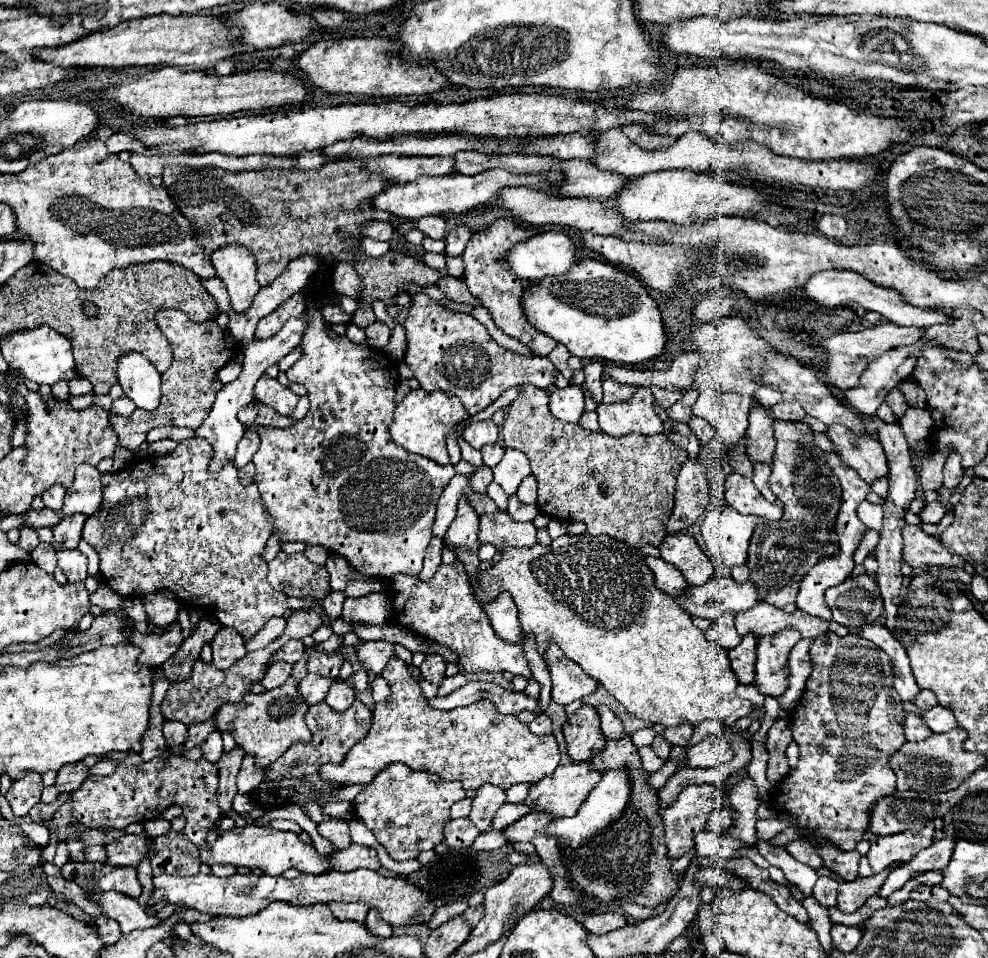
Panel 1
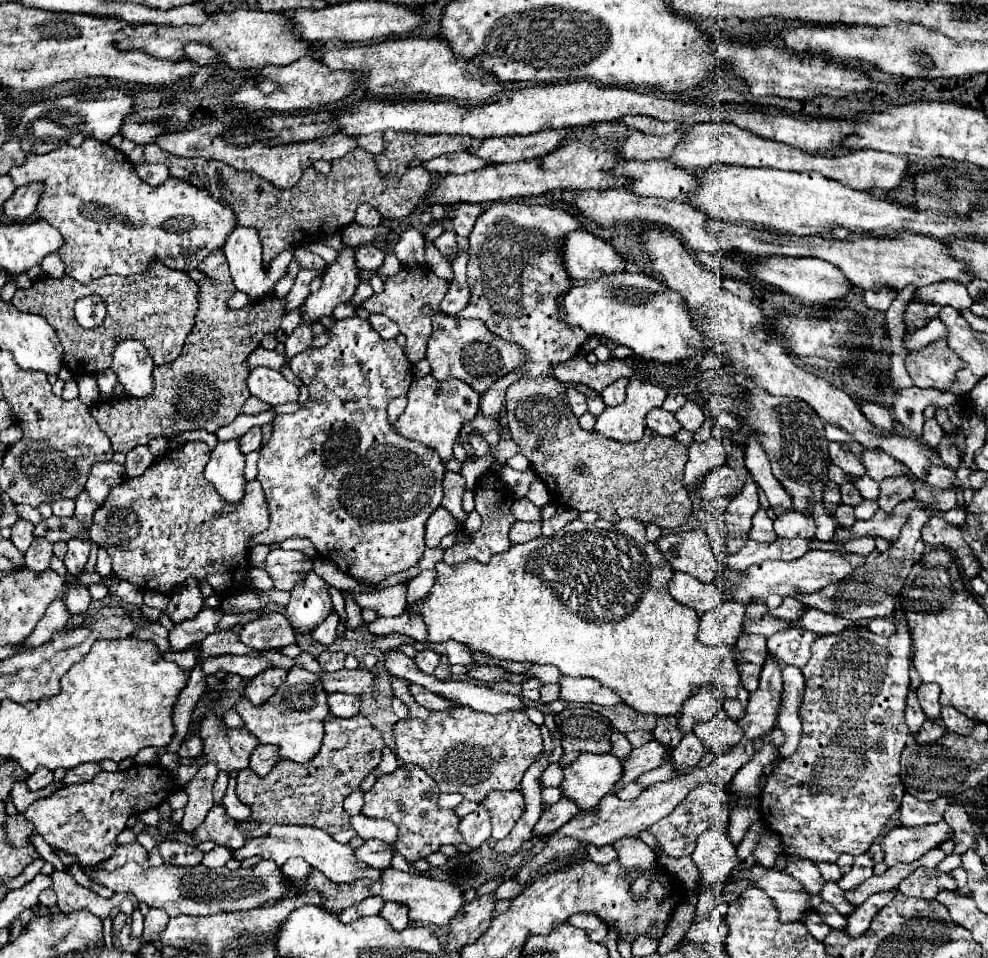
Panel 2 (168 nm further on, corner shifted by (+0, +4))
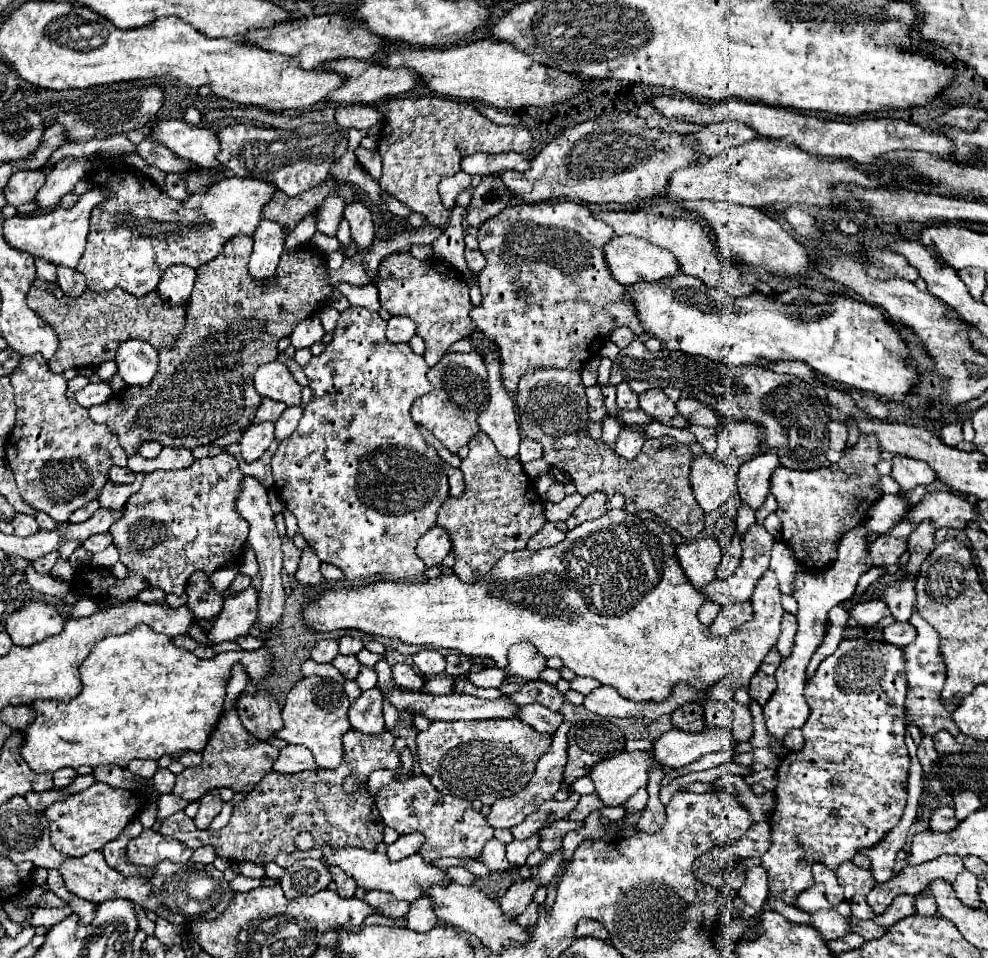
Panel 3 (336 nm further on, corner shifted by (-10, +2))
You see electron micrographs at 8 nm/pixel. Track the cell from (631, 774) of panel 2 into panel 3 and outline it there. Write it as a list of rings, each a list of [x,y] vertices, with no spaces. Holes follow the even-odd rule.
[[[674,728],[654,742],[652,756],[662,766],[682,768],[704,754],[720,750],[736,750],[736,740],[728,734],[728,730],[706,728],[700,734],[690,734]]]

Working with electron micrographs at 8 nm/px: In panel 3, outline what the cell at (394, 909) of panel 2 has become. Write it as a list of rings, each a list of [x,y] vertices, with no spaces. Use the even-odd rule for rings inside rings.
[[[418,898],[410,902],[408,916],[404,916],[404,926],[416,932],[428,932],[436,926],[436,916],[432,912],[432,902],[428,898]]]

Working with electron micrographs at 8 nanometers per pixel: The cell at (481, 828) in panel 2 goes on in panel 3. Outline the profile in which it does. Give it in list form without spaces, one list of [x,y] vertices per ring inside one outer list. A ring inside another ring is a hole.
[[[562,722],[562,726],[556,730],[556,734],[552,736],[552,738],[554,738],[552,746],[548,748],[548,752],[546,752],[546,754],[538,760],[538,764],[536,764],[532,782],[528,782],[528,786],[526,786],[524,790],[520,790],[520,794],[514,794],[512,798],[498,798],[498,800],[492,804],[492,810],[490,810],[490,814],[486,816],[488,826],[492,826],[494,830],[502,830],[502,828],[514,826],[514,824],[522,822],[524,816],[528,816],[530,812],[534,812],[544,800],[550,800],[550,798],[554,796],[554,792],[560,790],[562,772],[564,772],[564,766],[566,766],[566,748],[568,748],[566,734],[568,734],[568,728],[570,728],[570,722]]]

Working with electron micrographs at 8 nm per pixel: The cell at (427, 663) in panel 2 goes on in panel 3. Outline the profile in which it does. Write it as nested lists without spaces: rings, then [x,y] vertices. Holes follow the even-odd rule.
[[[420,650],[414,654],[414,664],[422,676],[436,676],[444,672],[446,658],[438,650]]]

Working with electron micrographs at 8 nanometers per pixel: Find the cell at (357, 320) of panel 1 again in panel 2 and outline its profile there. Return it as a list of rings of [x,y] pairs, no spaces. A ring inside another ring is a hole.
[[[402,266],[398,270],[396,276],[388,278],[384,282],[384,290],[378,292],[378,294],[372,294],[366,302],[362,302],[362,308],[366,308],[368,312],[376,312],[376,314],[386,314],[388,318],[392,318],[398,326],[400,326],[400,332],[408,338],[408,344],[404,348],[408,360],[412,364],[418,364],[420,360],[424,360],[426,356],[426,344],[428,344],[428,336],[432,332],[432,318],[426,316],[422,312],[424,306],[430,306],[436,314],[440,314],[440,302],[444,300],[446,292],[448,292],[448,282],[438,278],[428,266]]]

